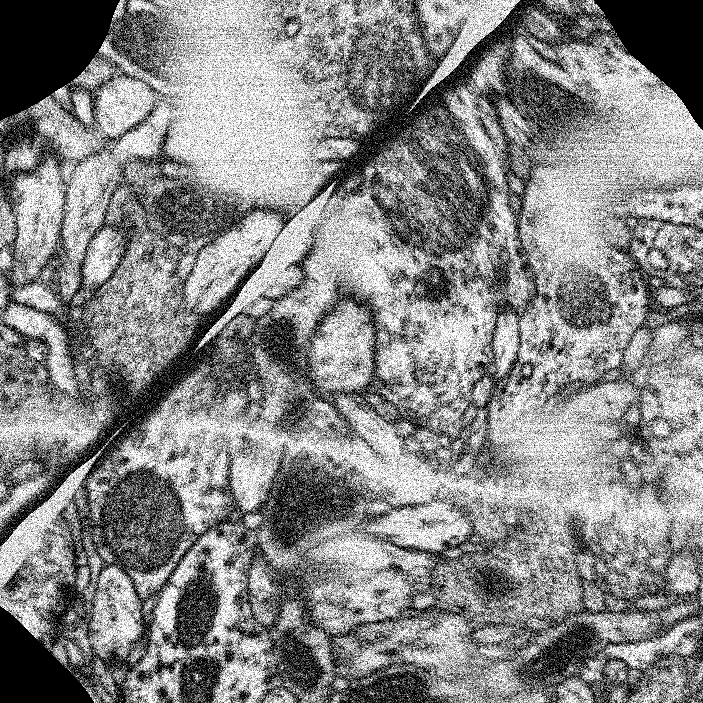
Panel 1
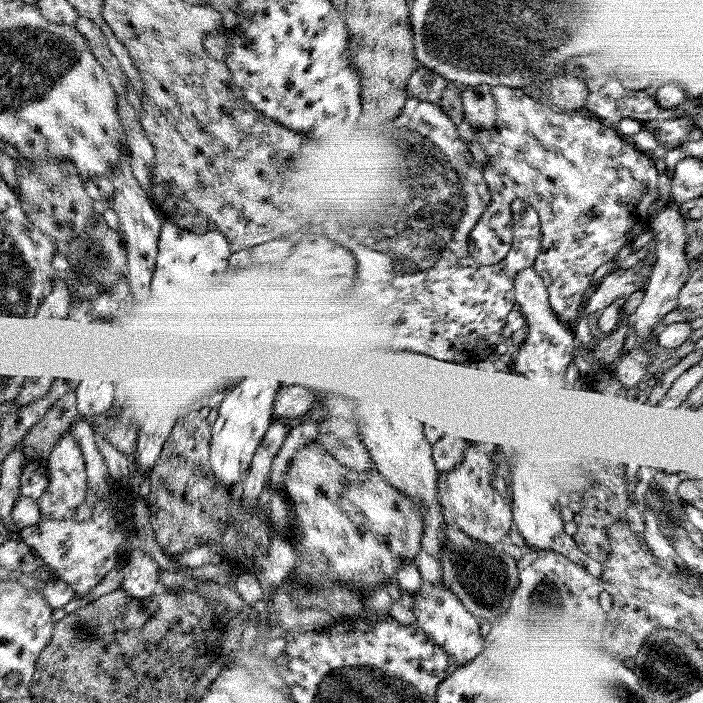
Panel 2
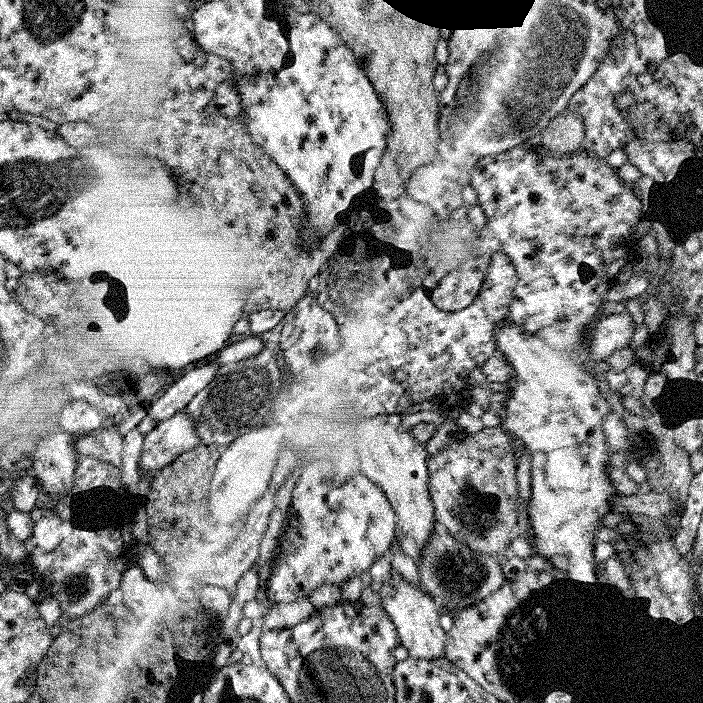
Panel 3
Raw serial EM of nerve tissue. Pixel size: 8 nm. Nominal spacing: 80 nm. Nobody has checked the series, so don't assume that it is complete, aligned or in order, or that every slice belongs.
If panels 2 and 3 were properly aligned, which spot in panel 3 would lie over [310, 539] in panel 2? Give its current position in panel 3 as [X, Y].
[308, 543]

